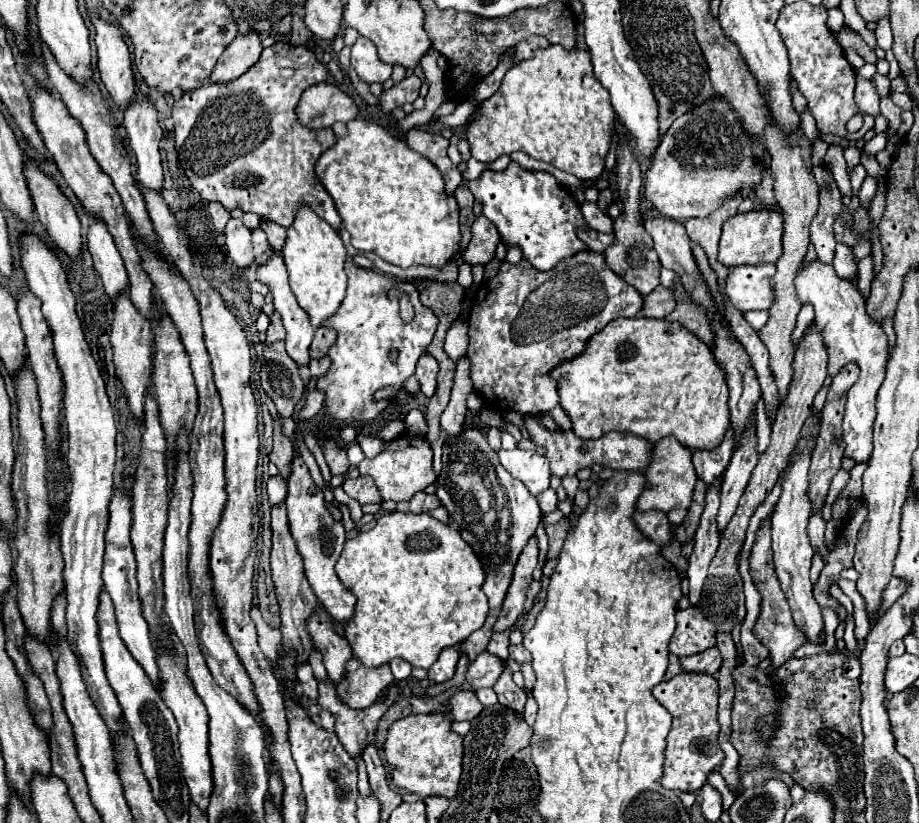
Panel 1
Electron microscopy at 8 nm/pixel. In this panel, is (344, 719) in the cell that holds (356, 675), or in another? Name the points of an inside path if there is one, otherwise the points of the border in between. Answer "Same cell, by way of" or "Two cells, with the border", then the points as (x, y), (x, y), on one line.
Two cells, with the border (336, 683), (337, 696), (347, 706), (363, 709), (368, 708), (377, 701)

